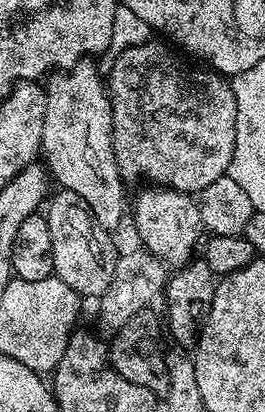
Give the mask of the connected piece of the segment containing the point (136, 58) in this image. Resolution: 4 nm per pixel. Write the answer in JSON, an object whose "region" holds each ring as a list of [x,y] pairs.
{"region":[[[154,42],[132,45],[132,49],[116,57],[108,72],[110,108],[114,114],[114,156],[118,172],[127,184],[147,179],[147,184],[156,187],[200,193],[208,189],[216,177],[229,172],[232,153],[236,149],[236,97],[227,76],[193,62],[185,63],[177,50],[171,49],[165,42]]]}

